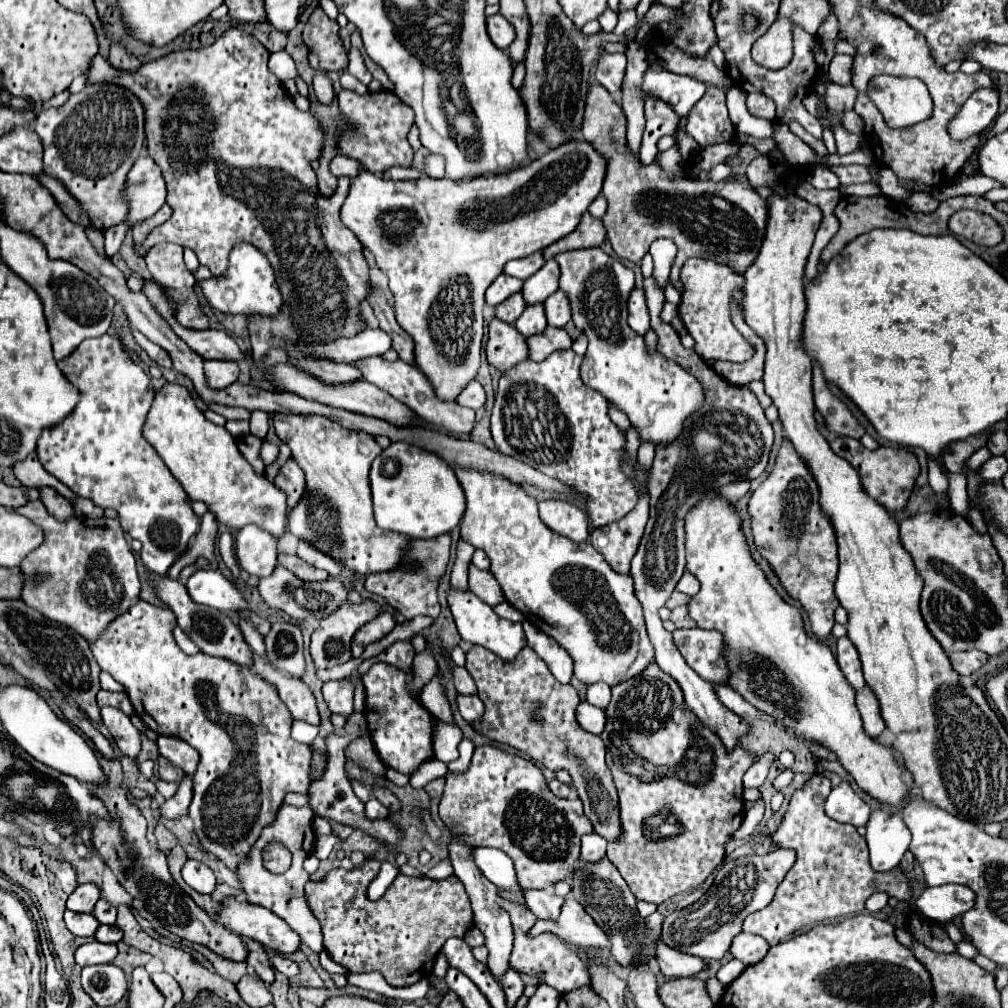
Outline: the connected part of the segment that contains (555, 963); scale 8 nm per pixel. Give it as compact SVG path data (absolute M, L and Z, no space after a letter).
M503 898L499 900L499 904L509 912L511 924L513 924L513 930L515 930L515 946L513 946L513 954L511 954L511 968L515 972L529 974L529 976L537 976L539 972L543 972L545 974L545 982L549 986L553 986L555 990L559 990L561 994L591 982L589 974L587 974L587 968L583 966L583 962L577 956L577 950L567 948L567 944L559 936L555 936L551 932L545 932L545 934L539 934L537 938L527 938L527 930L537 920L535 914L531 914L531 910L523 908L517 902L507 902Z

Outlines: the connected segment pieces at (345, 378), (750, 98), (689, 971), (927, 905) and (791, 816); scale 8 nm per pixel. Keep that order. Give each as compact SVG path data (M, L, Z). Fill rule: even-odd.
M293 362L295 366L307 370L309 374L321 378L323 382L331 382L331 384L337 384L337 382L353 382L353 380L359 380L359 370L351 364L351 366L335 366L331 362L327 364L319 364L319 362Z
M759 92L747 94L747 110L757 118L775 120L775 102L771 102L771 98L767 98L765 94Z
M661 940L657 950L657 962L665 978L691 978L705 968L705 962L701 958L679 954L677 950L671 950L669 946L663 946Z
M943 884L925 888L925 892L917 898L915 908L923 916L935 922L947 922L955 916L967 912L975 902L975 894L961 884Z
M819 772L813 774L809 782L793 794L781 826L773 834L777 846L797 850L797 862L779 884L771 904L749 914L743 922L743 932L765 938L769 946L779 944L783 938L815 922L863 912L865 900L875 892L887 892L897 900L907 900L911 896L909 880L899 868L883 874L871 870L867 858L867 842L857 834L855 826L839 824L825 814L823 804L829 792L829 778Z

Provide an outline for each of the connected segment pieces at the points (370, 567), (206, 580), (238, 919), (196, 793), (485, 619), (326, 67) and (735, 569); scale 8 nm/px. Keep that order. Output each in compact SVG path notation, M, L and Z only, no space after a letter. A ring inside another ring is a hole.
M275 412L271 416L273 420L279 420L277 434L281 438L287 438L285 444L291 448L293 460L307 476L309 494L289 514L289 530L299 538L313 542L315 548L343 560L345 566L357 574L395 568L409 540L401 534L391 534L379 528L373 518L369 471L371 462L381 454L381 448L373 440L373 436L347 430L319 414ZM289 428L293 428L295 432L287 436ZM315 500L323 500L329 506L329 512L311 512Z
M197 570L197 574L193 574L185 586L193 602L229 612L233 618L233 610L249 608L241 592L217 570Z
M225 896L221 902L219 902L219 910L215 914L215 922L225 926L227 930L235 932L237 936L245 936L245 938L251 938L251 940L257 940L261 942L263 946L271 948L271 950L279 950L283 954L289 954L289 952L295 952L301 944L301 938L299 934L295 934L279 916L267 912L263 906L257 906L257 904L251 904L247 900L239 900L235 896Z
M137 600L125 614L107 626L103 638L91 644L91 650L101 670L107 670L125 686L137 716L147 724L147 728L157 734L177 736L199 752L201 762L193 776L189 816L201 846L225 862L227 868L237 872L237 866L247 860L253 844L261 836L261 830L275 822L285 794L309 792L313 782L309 776L309 746L291 738L291 712L279 700L275 686L251 674L251 670L243 670L223 658L207 656L203 652L187 656L175 642L175 626L177 618L169 608L157 608L145 600Z
M451 590L449 592L449 606L451 606L451 612L453 612L453 618L455 618L455 624L457 624L457 630L459 630L461 638L471 642L471 644L485 646L487 650L491 650L499 658L503 658L505 662L513 662L515 654L519 654L527 646L527 640L525 640L521 624L505 620L505 618L499 618L493 612L493 608L487 606L483 600L475 598L475 594Z
M317 6L309 16L303 30L303 42L309 48L311 68L323 72L347 70L349 58L339 36L339 24L333 22L321 6Z
M709 494L699 508L687 514L685 522L685 548L687 548L687 570L701 582L699 594L695 594L689 602L689 614L697 622L699 628L719 630L727 638L725 658L729 662L729 686L739 692L745 700L749 700L755 708L765 712L771 720L783 722L793 734L803 736L805 740L817 740L839 756L839 762L851 772L857 784L871 794L879 802L895 804L901 808L903 798L907 794L907 784L901 778L901 768L891 748L881 746L873 738L863 732L861 716L855 706L855 690L841 674L835 656L831 654L825 642L819 642L815 636L809 636L803 628L801 612L787 604L773 586L765 580L761 568L753 562L745 536L739 528L739 516L735 508L715 494Z

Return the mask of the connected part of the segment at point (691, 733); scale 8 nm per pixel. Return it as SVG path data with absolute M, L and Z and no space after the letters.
M651 664L639 678L613 686L611 692L613 698L605 708L607 724L601 738L609 750L609 766L617 766L623 838L609 842L607 858L619 868L637 900L661 904L675 894L703 884L705 878L721 866L725 844L743 822L741 778L751 766L753 756L741 746L729 754L723 744L719 744L719 738L687 710L677 682L673 682L669 674L663 674L657 664Z

